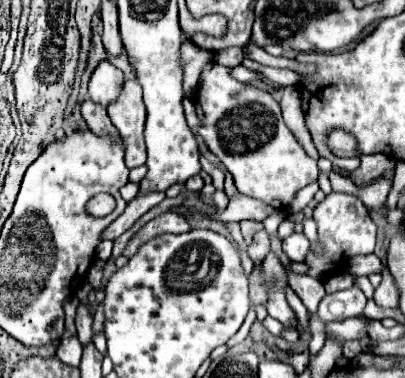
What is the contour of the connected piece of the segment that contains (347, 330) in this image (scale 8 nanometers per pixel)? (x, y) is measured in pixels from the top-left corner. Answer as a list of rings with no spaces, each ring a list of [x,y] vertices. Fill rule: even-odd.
[[[346,318],[342,322],[330,322],[326,326],[326,334],[336,340],[360,340],[366,338],[366,318]]]

